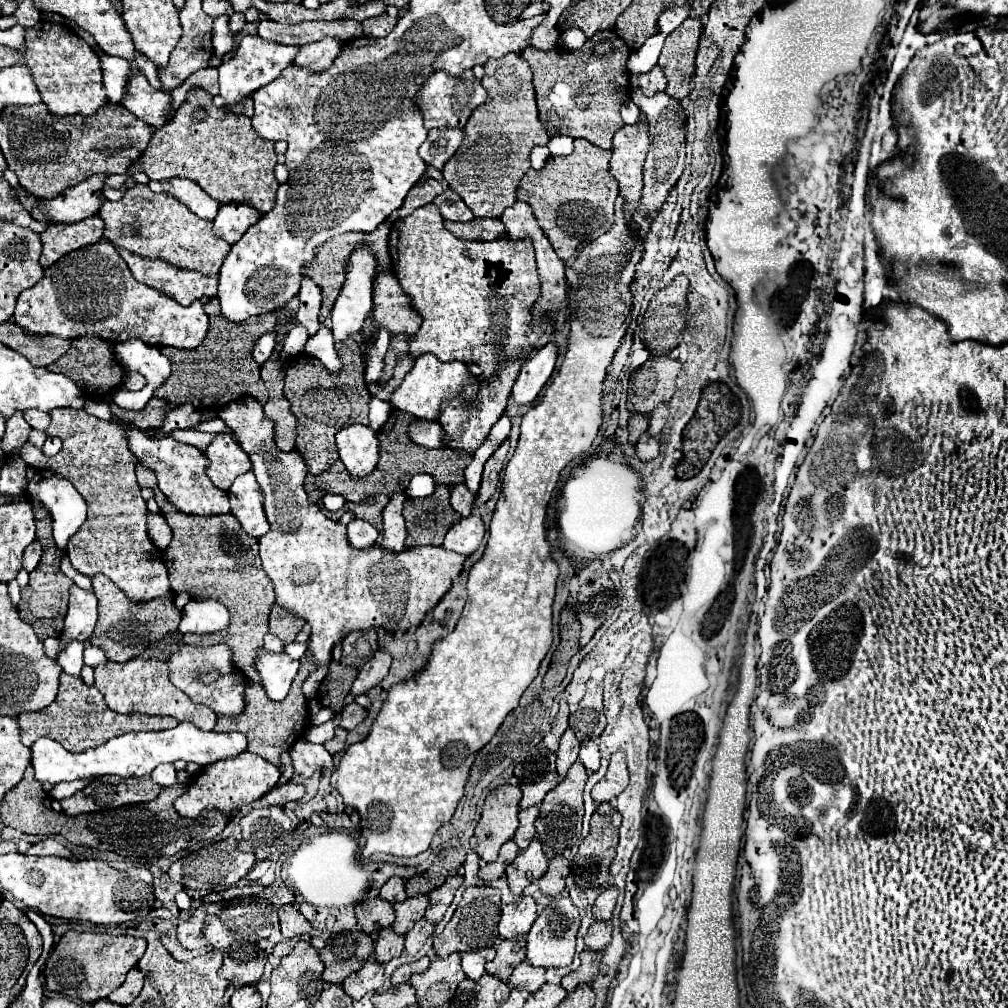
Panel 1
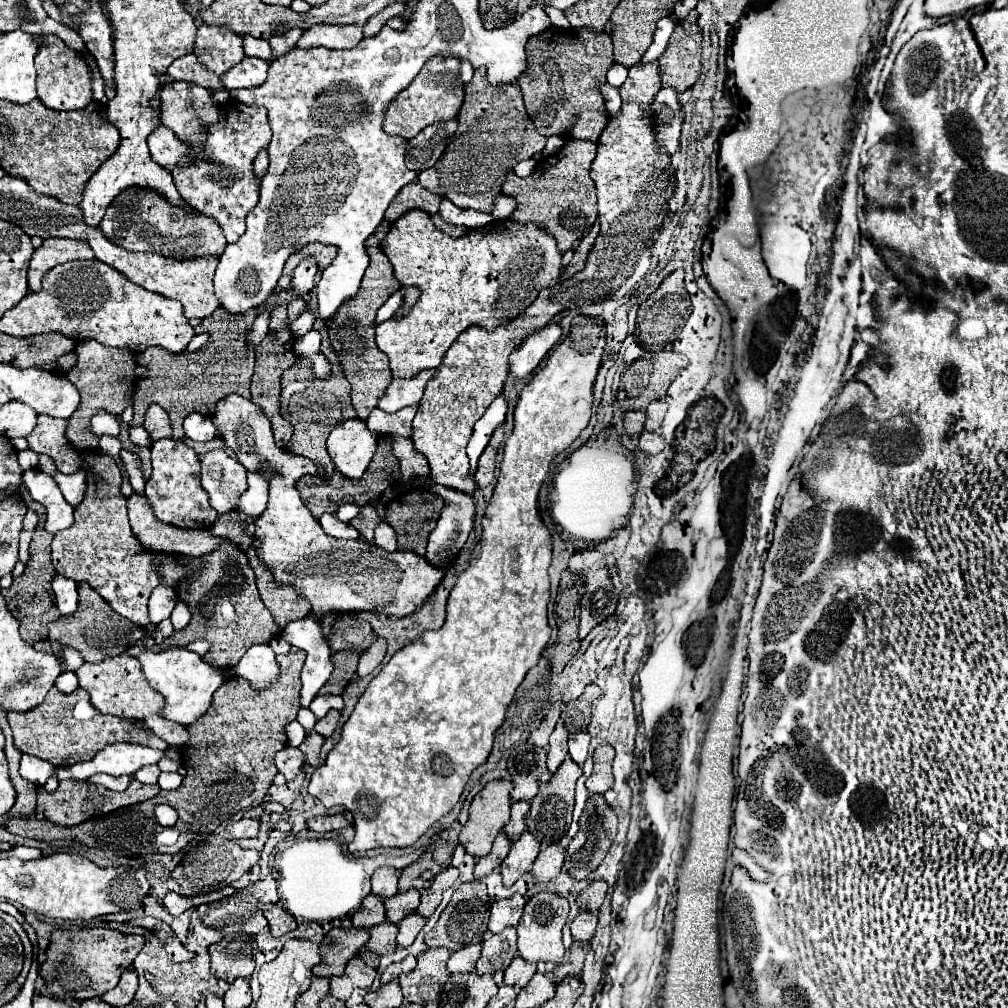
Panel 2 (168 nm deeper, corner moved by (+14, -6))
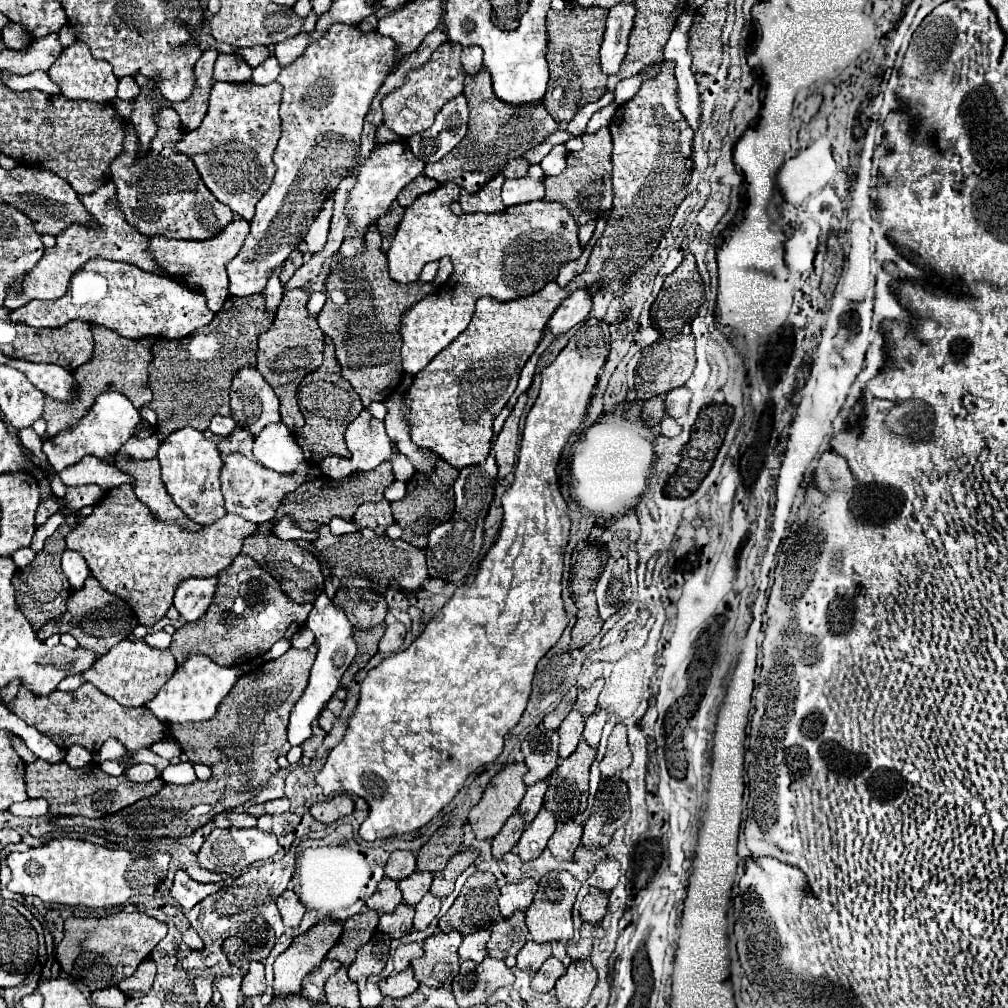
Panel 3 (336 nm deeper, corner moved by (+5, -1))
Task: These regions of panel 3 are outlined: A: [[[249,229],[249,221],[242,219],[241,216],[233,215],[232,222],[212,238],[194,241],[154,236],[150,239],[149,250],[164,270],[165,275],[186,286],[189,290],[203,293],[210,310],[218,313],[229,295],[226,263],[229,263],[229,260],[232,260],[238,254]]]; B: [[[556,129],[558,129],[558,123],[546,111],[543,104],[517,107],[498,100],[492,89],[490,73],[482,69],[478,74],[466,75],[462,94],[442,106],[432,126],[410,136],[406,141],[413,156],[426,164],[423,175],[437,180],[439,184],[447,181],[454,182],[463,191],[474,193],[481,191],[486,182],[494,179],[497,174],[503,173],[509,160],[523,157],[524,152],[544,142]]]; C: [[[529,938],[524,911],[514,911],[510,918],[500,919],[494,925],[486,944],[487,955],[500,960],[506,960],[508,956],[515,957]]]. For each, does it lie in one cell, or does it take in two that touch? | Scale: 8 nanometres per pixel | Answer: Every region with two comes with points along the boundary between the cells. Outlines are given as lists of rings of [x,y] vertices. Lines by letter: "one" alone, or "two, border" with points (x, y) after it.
A: one
B: two, border (462, 93), (468, 110), (465, 135), (442, 157), (435, 162), (428, 162), (426, 164)
C: one

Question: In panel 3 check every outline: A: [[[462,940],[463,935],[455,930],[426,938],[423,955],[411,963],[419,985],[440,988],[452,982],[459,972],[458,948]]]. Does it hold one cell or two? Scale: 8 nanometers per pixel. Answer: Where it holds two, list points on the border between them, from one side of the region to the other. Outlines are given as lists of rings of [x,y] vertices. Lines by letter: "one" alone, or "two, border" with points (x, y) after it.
A: one

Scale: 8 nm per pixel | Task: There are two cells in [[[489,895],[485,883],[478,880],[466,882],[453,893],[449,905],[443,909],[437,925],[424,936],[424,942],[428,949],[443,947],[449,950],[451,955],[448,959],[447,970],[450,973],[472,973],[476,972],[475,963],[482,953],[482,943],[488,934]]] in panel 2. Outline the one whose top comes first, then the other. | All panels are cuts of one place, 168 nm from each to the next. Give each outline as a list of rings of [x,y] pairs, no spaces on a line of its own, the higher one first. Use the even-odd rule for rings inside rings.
[[[478,880],[466,882],[453,893],[449,905],[443,909],[437,925],[424,936],[424,942],[428,949],[438,949],[443,947],[449,952],[459,951],[471,944],[483,943],[488,934],[489,914],[489,895],[485,883]]]
[[[471,944],[465,946],[464,949],[451,952],[448,959],[447,970],[450,973],[472,973],[476,972],[475,963],[479,960],[482,953],[482,944]]]

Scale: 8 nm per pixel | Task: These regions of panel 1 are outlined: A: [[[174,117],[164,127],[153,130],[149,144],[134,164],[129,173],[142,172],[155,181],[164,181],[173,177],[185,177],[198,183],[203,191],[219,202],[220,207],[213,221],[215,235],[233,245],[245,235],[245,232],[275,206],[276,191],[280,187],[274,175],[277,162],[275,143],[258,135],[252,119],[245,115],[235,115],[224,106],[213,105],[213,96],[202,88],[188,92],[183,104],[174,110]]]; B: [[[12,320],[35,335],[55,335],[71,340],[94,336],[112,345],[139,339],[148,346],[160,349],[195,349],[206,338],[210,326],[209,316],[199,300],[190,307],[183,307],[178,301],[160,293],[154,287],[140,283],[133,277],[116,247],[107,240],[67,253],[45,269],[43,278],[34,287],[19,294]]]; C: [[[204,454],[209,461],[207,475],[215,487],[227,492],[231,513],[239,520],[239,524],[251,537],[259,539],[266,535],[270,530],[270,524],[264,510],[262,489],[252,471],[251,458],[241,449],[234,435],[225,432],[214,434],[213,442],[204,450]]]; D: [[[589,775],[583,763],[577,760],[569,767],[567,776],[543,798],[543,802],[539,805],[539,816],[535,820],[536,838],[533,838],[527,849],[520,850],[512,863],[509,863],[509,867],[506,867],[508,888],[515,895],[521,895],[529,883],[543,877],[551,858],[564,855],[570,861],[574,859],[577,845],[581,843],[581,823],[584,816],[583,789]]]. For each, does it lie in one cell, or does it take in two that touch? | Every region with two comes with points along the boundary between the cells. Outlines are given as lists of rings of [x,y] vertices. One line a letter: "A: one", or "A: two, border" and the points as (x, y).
A: two, border (220, 204), (244, 201), (254, 206), (261, 214)
B: one
C: two, border (251, 470), (241, 474), (230, 485), (228, 492)
D: two, border (537, 837), (542, 844), (542, 850), (550, 859)

